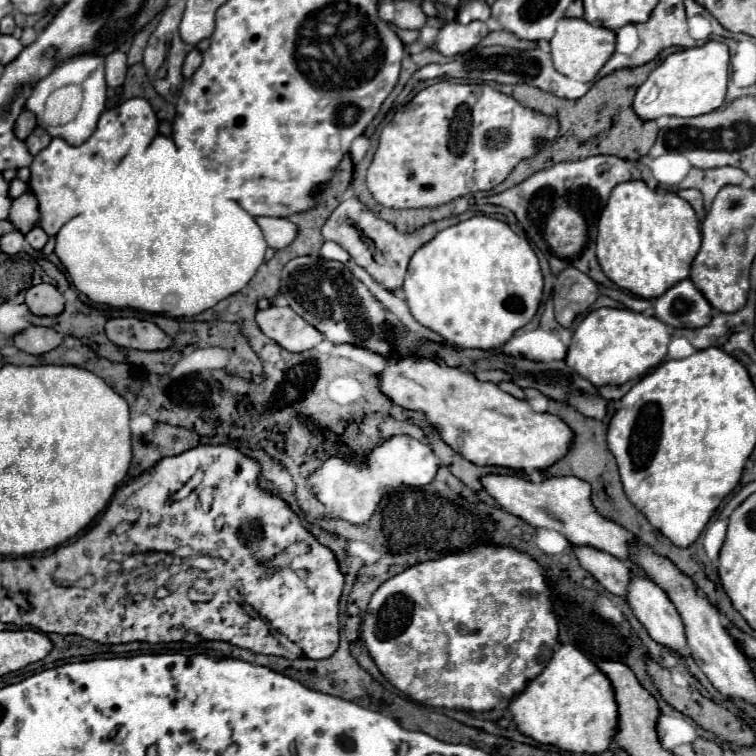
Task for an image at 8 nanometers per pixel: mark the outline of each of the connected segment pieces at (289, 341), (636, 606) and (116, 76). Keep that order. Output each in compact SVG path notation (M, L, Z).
M271 305L257 311L255 321L269 339L293 353L307 351L323 341L323 335L319 335L319 331L315 331L309 323L303 323L303 319L299 319L299 315L295 315L295 311L287 305Z
M631 575L631 591L627 595L627 603L631 605L635 617L643 623L643 627L647 629L647 633L661 643L663 647L675 651L675 653L685 653L687 649L687 635L685 635L685 627L681 621L679 611L675 609L673 601L667 597L667 593L653 581L649 579L639 579L637 575Z
M115 51L111 55L107 55L105 59L107 67L105 67L105 79L109 87L121 87L125 81L125 73L127 73L127 55L121 51Z

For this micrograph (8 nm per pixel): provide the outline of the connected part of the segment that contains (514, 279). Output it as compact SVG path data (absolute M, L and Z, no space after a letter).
M475 215L443 229L435 235L435 239L431 239L431 243L423 245L411 257L403 291L411 315L421 325L439 333L445 341L455 343L457 347L487 349L505 345L517 329L525 327L533 319L543 293L543 275L537 255L527 239L515 235L509 225L499 219Z

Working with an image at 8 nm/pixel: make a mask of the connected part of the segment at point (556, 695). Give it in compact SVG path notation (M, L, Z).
M571 643L555 649L543 673L525 691L511 697L507 709L523 735L571 753L601 753L609 749L617 727L617 707L609 679Z

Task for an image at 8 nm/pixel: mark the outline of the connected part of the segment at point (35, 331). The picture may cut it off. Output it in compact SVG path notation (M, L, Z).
M29 327L23 333L15 335L15 347L31 353L31 355L43 355L47 351L53 351L63 341L63 335L49 327Z

